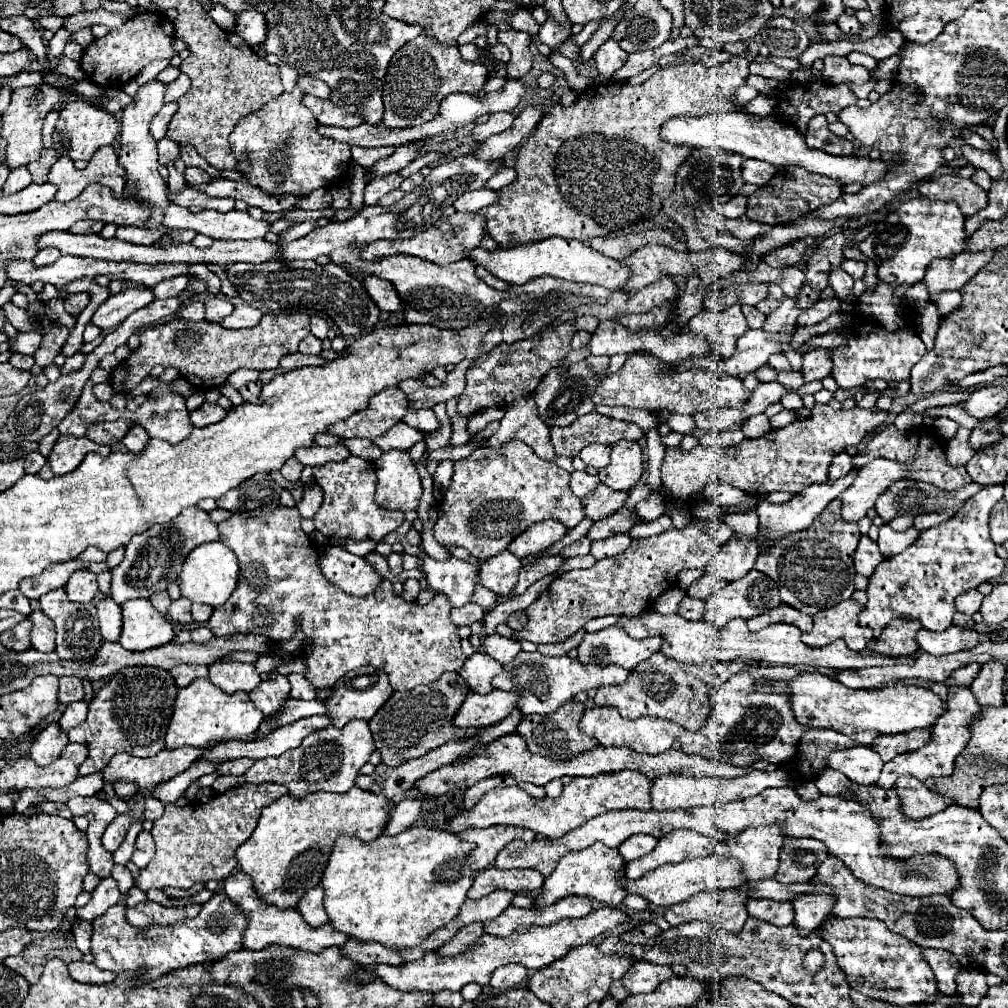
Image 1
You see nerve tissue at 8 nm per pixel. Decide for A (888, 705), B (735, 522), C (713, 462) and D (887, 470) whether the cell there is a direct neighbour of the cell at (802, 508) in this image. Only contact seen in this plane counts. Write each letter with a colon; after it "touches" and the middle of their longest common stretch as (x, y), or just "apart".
A: apart
B: touches (758, 522)
C: touches (810, 484)
D: touches (849, 485)

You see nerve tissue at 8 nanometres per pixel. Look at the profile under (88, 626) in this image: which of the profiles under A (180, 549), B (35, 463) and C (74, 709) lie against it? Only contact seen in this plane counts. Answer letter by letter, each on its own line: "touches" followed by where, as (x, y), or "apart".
A: apart
B: apart
C: apart

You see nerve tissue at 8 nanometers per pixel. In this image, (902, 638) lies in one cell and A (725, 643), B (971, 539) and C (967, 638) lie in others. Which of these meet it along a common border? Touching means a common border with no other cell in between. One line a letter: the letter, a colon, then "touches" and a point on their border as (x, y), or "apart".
A: touches (889, 655)
B: touches (899, 618)
C: touches (915, 639)

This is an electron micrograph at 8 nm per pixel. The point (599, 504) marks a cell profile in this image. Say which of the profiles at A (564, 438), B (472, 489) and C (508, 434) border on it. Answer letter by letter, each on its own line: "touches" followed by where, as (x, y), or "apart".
A: apart
B: touches (582, 507)
C: apart

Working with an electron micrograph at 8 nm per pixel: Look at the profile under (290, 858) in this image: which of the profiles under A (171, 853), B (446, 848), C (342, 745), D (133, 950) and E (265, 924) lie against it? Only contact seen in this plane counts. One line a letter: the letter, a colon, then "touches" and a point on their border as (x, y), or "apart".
A: touches (255, 827)
B: touches (334, 846)
C: touches (320, 791)
D: apart
E: touches (259, 895)

